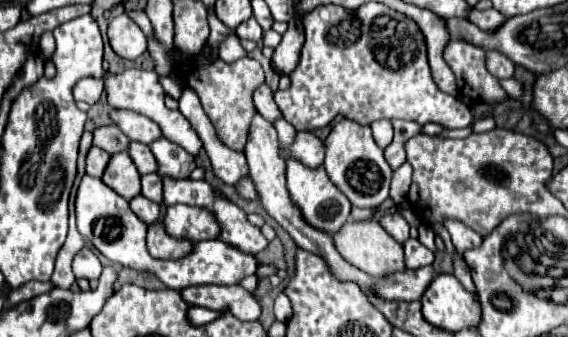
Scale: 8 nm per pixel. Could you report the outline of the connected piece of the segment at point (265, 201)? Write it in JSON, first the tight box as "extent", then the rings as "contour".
{"extent":[244,114,374,292],"contour":[[[254,114],[252,122],[250,122],[250,136],[246,140],[246,150],[244,150],[244,156],[248,160],[248,168],[250,168],[250,176],[258,188],[258,194],[260,194],[260,202],[264,206],[264,210],[294,238],[294,242],[308,250],[308,252],[314,252],[322,258],[326,258],[328,266],[332,268],[332,272],[340,278],[340,280],[354,280],[358,282],[358,286],[366,292],[370,284],[374,284],[374,278],[360,272],[358,268],[350,266],[348,262],[344,262],[344,258],[338,254],[338,250],[334,248],[334,242],[332,242],[332,236],[326,234],[326,232],[320,232],[316,228],[312,228],[310,224],[304,222],[302,214],[298,214],[298,208],[290,202],[290,196],[286,192],[286,164],[284,160],[278,156],[278,134],[274,130],[274,126],[270,122],[266,122],[260,114]]]}

